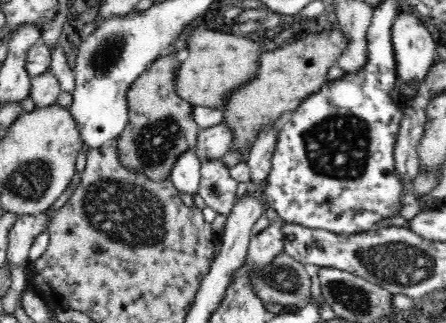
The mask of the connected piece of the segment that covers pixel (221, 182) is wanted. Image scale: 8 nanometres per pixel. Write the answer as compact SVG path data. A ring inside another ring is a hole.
M206 160L201 165L198 192L204 199L205 206L216 214L230 214L236 201L238 183L219 160Z

